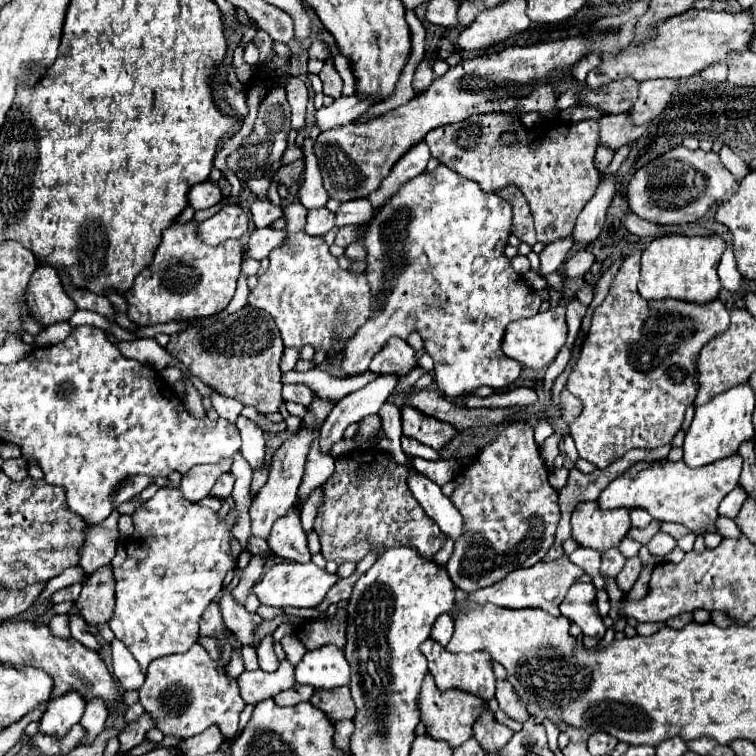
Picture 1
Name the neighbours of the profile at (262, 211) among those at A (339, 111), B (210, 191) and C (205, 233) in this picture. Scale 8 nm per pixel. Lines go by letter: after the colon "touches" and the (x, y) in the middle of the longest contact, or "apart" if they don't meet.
A: apart
B: apart
C: touches (249, 219)

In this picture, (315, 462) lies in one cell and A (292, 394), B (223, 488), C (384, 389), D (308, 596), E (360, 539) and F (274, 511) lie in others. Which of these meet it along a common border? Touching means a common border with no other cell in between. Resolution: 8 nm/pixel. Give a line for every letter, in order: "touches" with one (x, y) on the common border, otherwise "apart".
A: apart
B: apart
C: touches (319, 448)
D: apart
E: touches (332, 473)
F: touches (303, 468)

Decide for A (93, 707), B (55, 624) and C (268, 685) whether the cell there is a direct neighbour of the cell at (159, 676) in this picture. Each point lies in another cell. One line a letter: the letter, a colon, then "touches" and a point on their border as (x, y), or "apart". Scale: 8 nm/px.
A: apart
B: apart
C: touches (239, 693)

